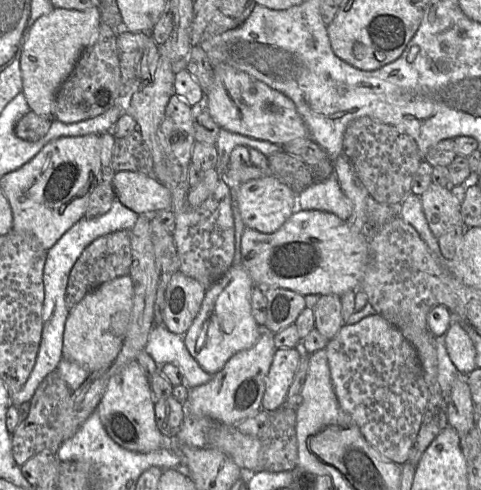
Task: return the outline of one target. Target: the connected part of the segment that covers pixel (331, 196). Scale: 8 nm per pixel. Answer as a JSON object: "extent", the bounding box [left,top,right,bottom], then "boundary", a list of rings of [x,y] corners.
{"extent":[296,173,352,221],"boundary":[[[333,173],[296,193],[296,208],[331,212],[345,221],[352,213],[351,202],[343,194]]]}

